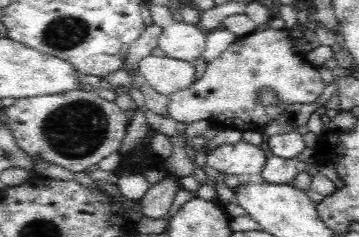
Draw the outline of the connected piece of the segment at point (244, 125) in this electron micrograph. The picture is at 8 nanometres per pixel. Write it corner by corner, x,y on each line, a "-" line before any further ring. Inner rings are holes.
275,21
238,38
207,64
203,76
192,86
174,91
169,96
168,116
177,120
179,125
207,120
211,126
223,129
263,130
288,106
316,102
322,96
325,85
319,69
305,55
294,51
289,30
-
264,88
276,92
282,104
262,106
258,95

